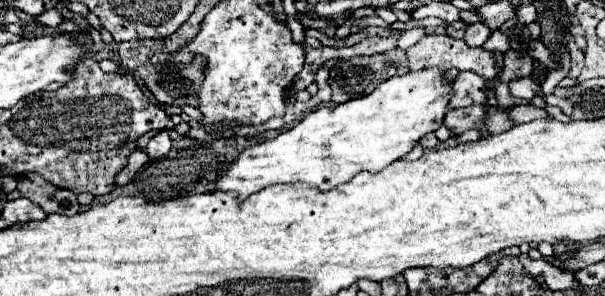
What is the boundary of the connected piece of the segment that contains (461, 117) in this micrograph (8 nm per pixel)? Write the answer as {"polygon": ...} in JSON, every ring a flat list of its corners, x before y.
{"polygon":[[472,105,472,107,448,111,444,125,454,129,456,135,464,133,466,129,478,129,482,135,488,135,488,129,484,127,484,117,486,117,484,105]]}

